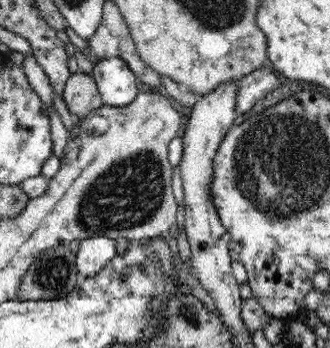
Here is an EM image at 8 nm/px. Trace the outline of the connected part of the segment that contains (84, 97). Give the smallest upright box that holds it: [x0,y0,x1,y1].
[63,71,104,117]

